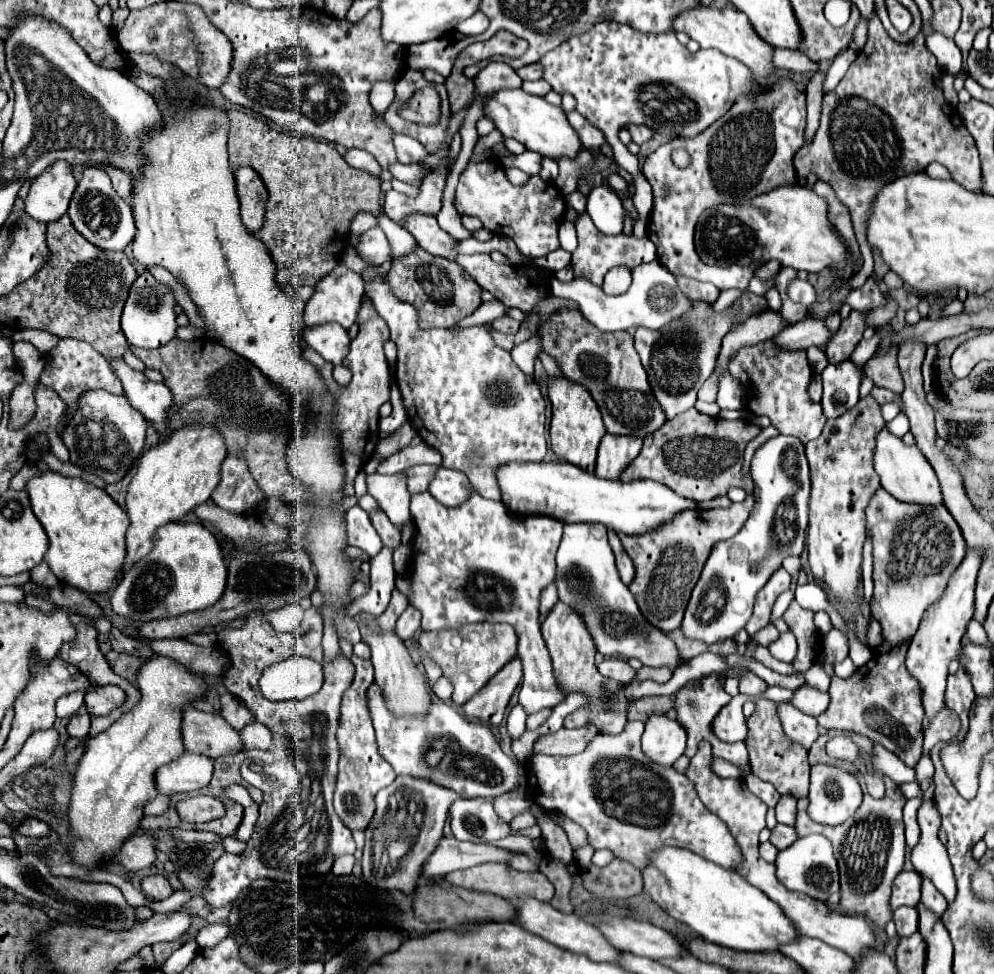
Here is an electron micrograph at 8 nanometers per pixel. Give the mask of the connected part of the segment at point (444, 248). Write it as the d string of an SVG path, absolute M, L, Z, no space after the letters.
M411 215L405 221L405 229L415 237L417 245L431 255L445 257L455 261L457 257L457 239L453 239L447 231L443 231L435 217L431 215Z

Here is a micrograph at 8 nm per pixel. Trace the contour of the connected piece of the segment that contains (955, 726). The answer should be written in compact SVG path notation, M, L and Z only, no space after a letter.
M945 707L943 713L939 713L939 715L931 721L931 725L929 725L927 733L925 733L923 752L927 753L929 749L931 749L935 743L939 743L939 741L953 741L953 739L957 739L959 727L961 727L961 723L959 723L957 715L953 715L953 713Z

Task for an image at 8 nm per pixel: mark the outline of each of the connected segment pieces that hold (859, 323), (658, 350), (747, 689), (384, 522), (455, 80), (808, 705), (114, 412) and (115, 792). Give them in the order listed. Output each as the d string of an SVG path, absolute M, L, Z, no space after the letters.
M851 311L851 315L847 319L843 319L839 331L835 333L835 337L829 341L825 353L829 363L841 363L847 361L849 355L853 353L855 345L861 341L861 333L867 327L867 319L857 319L857 311Z
M691 301L693 313L681 317L681 323L665 325L665 329L637 329L635 331L635 349L641 357L641 363L649 375L651 389L661 403L667 419L691 409L697 401L699 387L715 369L715 359L719 355L721 339L731 331L741 309L729 307L725 311L713 311L713 305L707 301Z
M743 671L739 675L739 691L747 693L747 695L757 695L763 693L767 689L767 683L763 679L759 679L755 673L751 671Z
M381 509L369 511L369 519L371 519L373 527L377 529L383 545L387 545L391 549L401 545L401 533L395 529L395 525L389 521L389 517L385 517L385 511L381 511Z
M463 69L457 71L455 75L453 73L455 71L451 71L451 75L447 77L445 87L447 87L447 93L449 93L451 111L457 113L471 101L471 91L469 91L469 79L463 77Z
M803 685L797 691L793 691L791 703L797 705L797 709L801 709L803 713L819 717L829 705L829 693L819 691L819 689L811 687L811 685Z
M97 389L81 395L79 409L73 415L73 421L67 425L63 441L71 453L71 463L97 475L105 481L105 485L109 485L119 483L127 475L131 461L141 455L141 449L145 445L145 433L145 417L129 405L125 395L117 397Z
M159 655L149 659L139 669L137 683L141 691L141 701L129 713L125 713L117 723L113 723L107 731L87 741L87 751L79 761L79 767L75 773L75 781L71 789L71 805L69 805L69 827L73 835L71 861L85 865L89 869L95 869L103 857L113 857L113 853L117 853L123 841L137 829L137 823L143 817L143 805L157 797L157 791L153 785L153 775L157 767L173 761L185 749L179 733L181 707L185 703L191 703L199 695L203 695L207 689L203 679L191 675L187 667Z

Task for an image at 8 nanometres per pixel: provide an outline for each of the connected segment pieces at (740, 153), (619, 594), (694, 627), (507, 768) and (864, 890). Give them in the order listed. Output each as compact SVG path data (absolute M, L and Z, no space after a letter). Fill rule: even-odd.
M781 77L777 83L773 83L769 89L763 89L761 93L755 93L753 97L737 97L737 101L731 105L731 109L709 129L699 133L697 137L675 137L669 143L661 145L657 151L653 151L643 165L643 175L653 187L653 211L649 217L649 239L657 247L659 261L673 273L673 275L685 275L699 281L709 281L715 287L723 289L745 289L753 277L755 267L743 267L743 265L731 265L731 267L709 267L703 261L697 261L697 253L693 247L693 231L699 215L715 207L719 203L745 203L753 199L755 195L767 193L779 185L791 185L797 179L795 167L793 167L793 155L805 145L803 139L805 129L805 91L793 81L791 77ZM675 149L685 149L691 155L691 163L687 167L677 167L671 159L671 153Z
M567 523L563 531L563 541L557 551L557 577L555 585L559 589L559 599L569 603L585 619L597 651L603 657L623 655L627 659L635 657L643 665L661 667L667 665L675 669L683 663L673 641L669 641L657 627L647 623L627 589L621 583L615 569L615 555L607 541L607 529L597 523Z
M777 435L769 441L765 441L753 455L753 461L751 461L751 479L755 483L755 507L747 519L747 523L743 525L743 529L727 539L727 541L721 541L717 543L713 549L711 549L711 555L709 559L705 561L705 567L701 571L701 577L691 593L691 599L689 599L689 605L687 605L687 611L685 611L685 617L683 617L683 623L681 623L681 629L687 637L693 637L693 639L699 639L703 643L715 643L715 641L721 641L721 639L727 639L727 637L733 637L739 629L745 627L745 623L749 621L751 613L753 613L753 599L755 599L755 593L767 583L767 579L771 577L771 573L775 569L781 567L781 561L787 557L787 555L801 555L803 551L803 545L805 545L805 529L807 529L807 499L809 499L809 465L807 465L807 459L805 459L805 447L801 441L797 441L797 437L785 437L785 435ZM787 453L793 453L793 471L795 475L791 475L785 467L785 455ZM793 497L793 503L797 503L797 533L793 537L793 541L789 541L787 545L783 545L779 539L777 539L777 533L775 533L775 511L779 507L779 503L783 503L785 499ZM711 591L717 591L719 593L719 601L715 601L717 605L715 607L715 617L709 621L709 623L703 623L701 621L701 613L705 611L705 599Z
M377 685L369 687L367 703L377 731L379 753L391 763L397 775L421 777L435 785L453 789L461 797L497 797L515 787L519 765L507 757L491 725L471 721L447 703L433 703L423 717L393 717L385 705L385 693ZM501 777L501 783L499 783Z
M885 779L885 785L887 785L887 793L883 799L873 799L867 793L867 789L863 789L865 793L863 805L857 809L857 815L839 827L827 827L827 825L815 823L807 815L799 815L795 823L797 837L809 835L809 833L821 833L833 843L833 851L841 873L839 907L849 915L863 915L879 929L885 929L885 925L891 921L893 911L889 905L889 893L895 877L903 869L903 859L905 859L903 805L907 799L901 787L891 779Z

